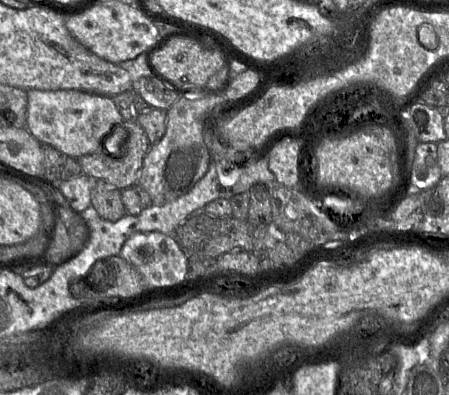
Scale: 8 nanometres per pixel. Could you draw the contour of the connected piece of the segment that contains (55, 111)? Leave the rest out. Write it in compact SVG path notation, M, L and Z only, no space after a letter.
M31 89L27 90L27 118L26 118L26 129L41 143L47 144L65 156L70 156L74 158L80 158L81 156L90 155L97 152L100 144L104 142L106 135L113 128L113 126L118 126L121 124L124 119L119 113L117 107L115 106L112 99L108 99L108 96L100 96L93 93L83 92L79 90L54 90L54 91L45 91L45 90L36 90Z

